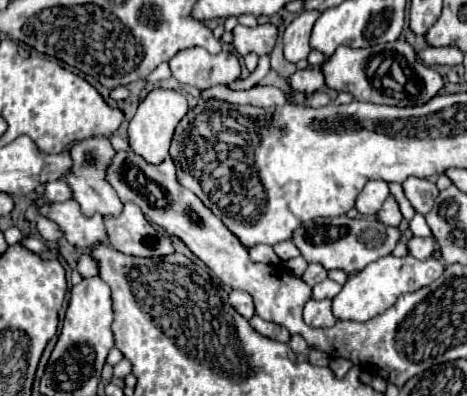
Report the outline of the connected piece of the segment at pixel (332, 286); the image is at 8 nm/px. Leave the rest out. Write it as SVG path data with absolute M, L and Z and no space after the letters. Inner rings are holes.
M324 279L322 283L314 285L312 297L318 297L318 299L328 297L328 299L332 299L332 297L336 297L340 291L342 291L342 285L340 285L340 283L336 283L336 281L332 281L332 279Z

